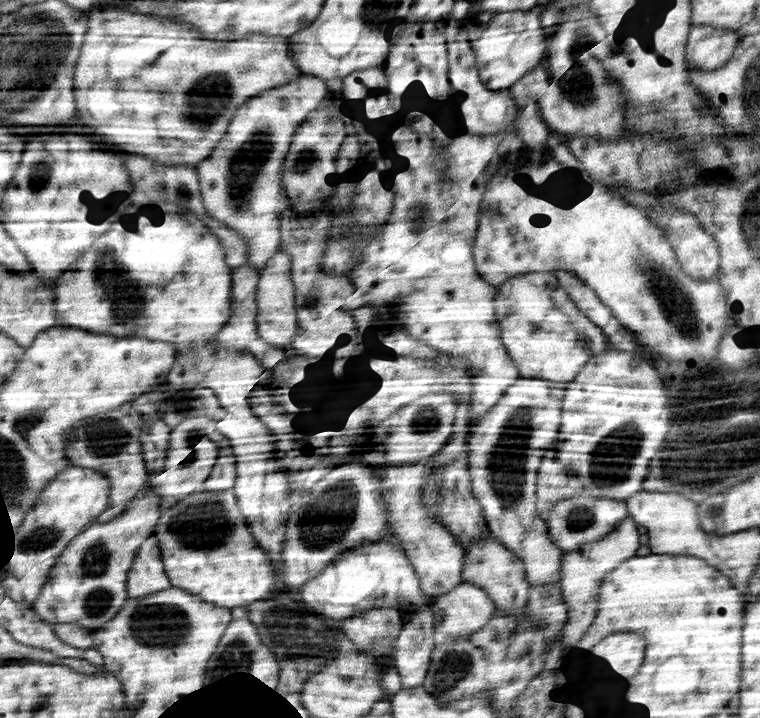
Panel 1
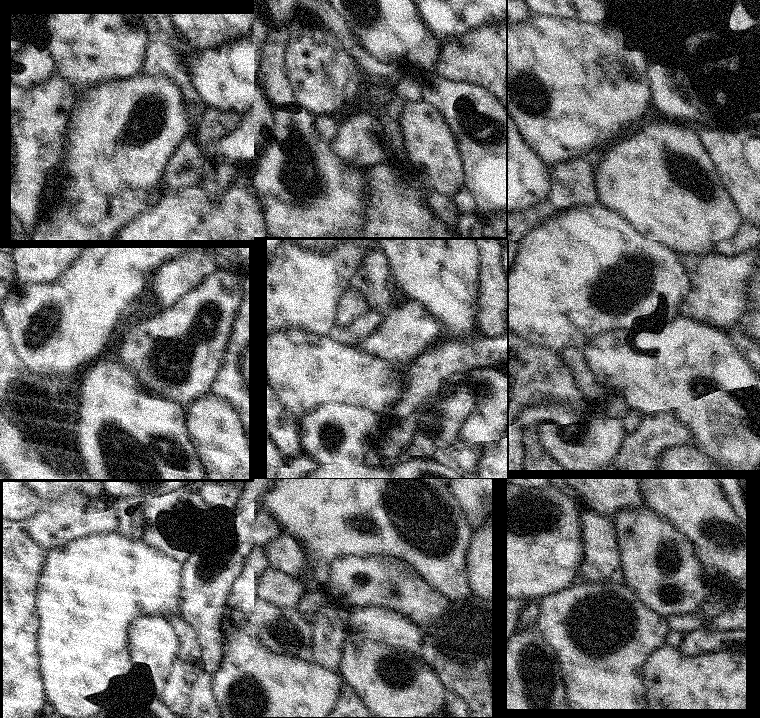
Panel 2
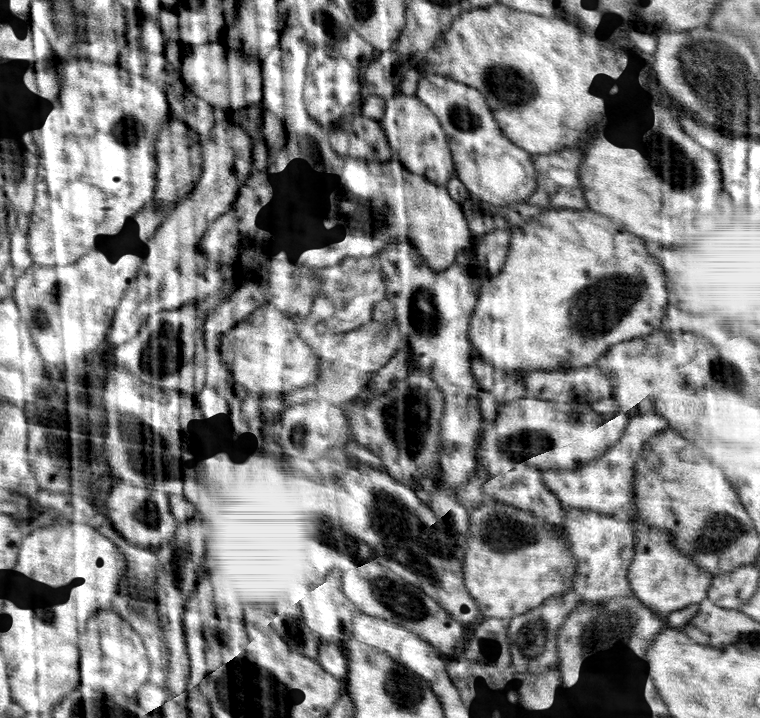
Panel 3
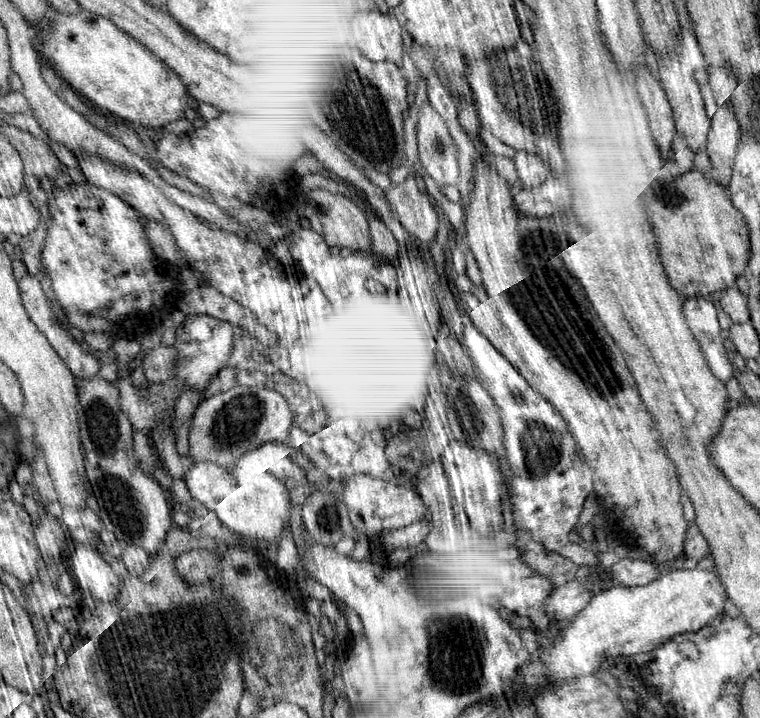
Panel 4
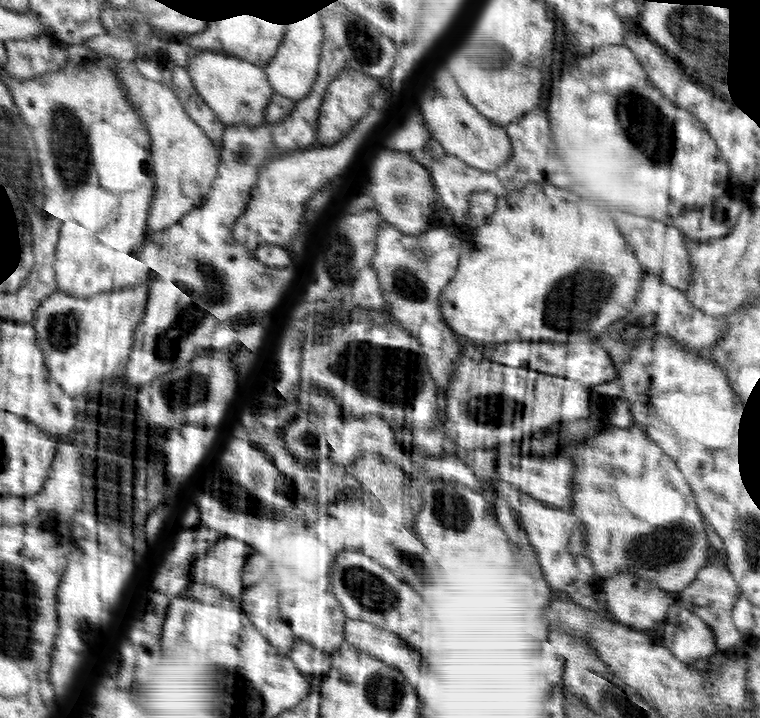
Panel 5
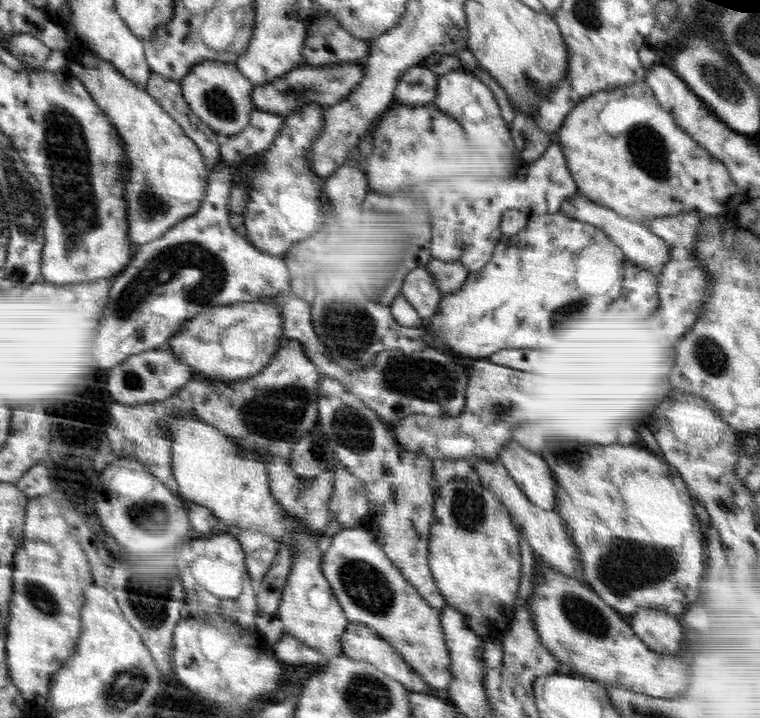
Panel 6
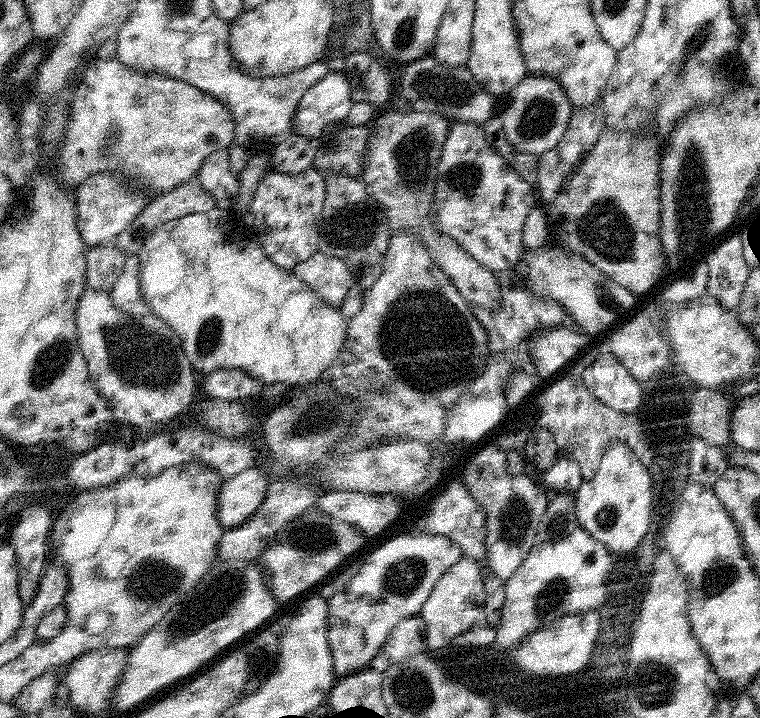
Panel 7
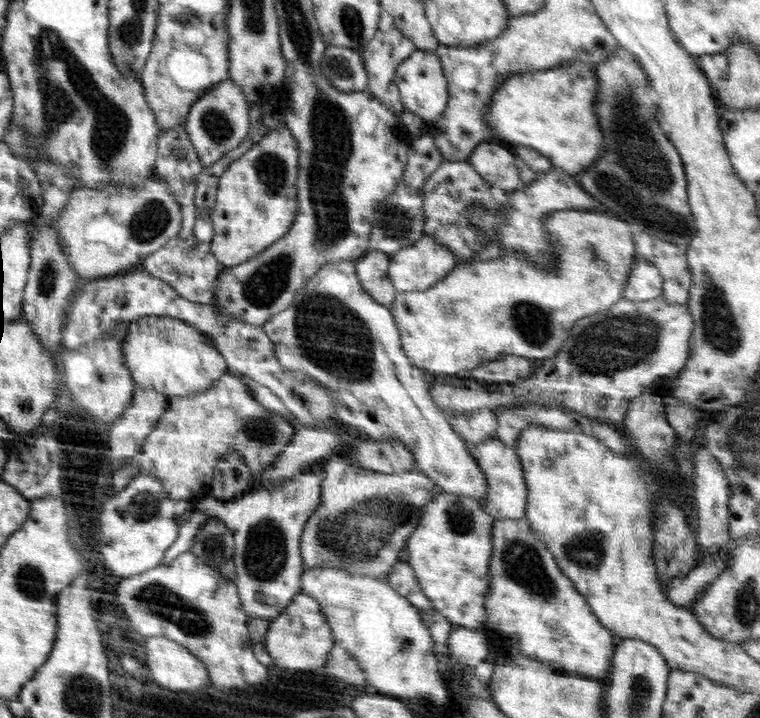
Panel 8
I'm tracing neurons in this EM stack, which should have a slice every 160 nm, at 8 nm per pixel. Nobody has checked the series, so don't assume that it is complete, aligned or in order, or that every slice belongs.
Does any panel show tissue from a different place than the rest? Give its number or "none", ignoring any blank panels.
4

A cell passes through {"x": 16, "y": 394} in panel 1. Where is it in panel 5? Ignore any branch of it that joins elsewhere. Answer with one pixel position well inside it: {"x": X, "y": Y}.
{"x": 683, "y": 401}

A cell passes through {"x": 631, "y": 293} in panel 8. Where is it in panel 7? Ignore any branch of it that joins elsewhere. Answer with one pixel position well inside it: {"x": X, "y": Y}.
{"x": 125, "y": 293}

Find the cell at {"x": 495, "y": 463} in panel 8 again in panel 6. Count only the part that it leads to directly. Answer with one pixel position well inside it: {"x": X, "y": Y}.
{"x": 532, "y": 473}

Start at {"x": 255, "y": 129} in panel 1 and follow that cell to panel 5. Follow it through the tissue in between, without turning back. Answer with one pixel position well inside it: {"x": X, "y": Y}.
{"x": 463, "y": 133}

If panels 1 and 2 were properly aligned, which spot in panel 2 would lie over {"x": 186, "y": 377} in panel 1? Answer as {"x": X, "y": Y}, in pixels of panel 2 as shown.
{"x": 565, "y": 371}

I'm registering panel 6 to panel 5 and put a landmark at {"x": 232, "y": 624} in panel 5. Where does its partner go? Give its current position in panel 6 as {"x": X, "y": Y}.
{"x": 237, "y": 625}

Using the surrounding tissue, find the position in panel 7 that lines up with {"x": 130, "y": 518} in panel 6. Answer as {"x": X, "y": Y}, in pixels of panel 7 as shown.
{"x": 622, "y": 510}

